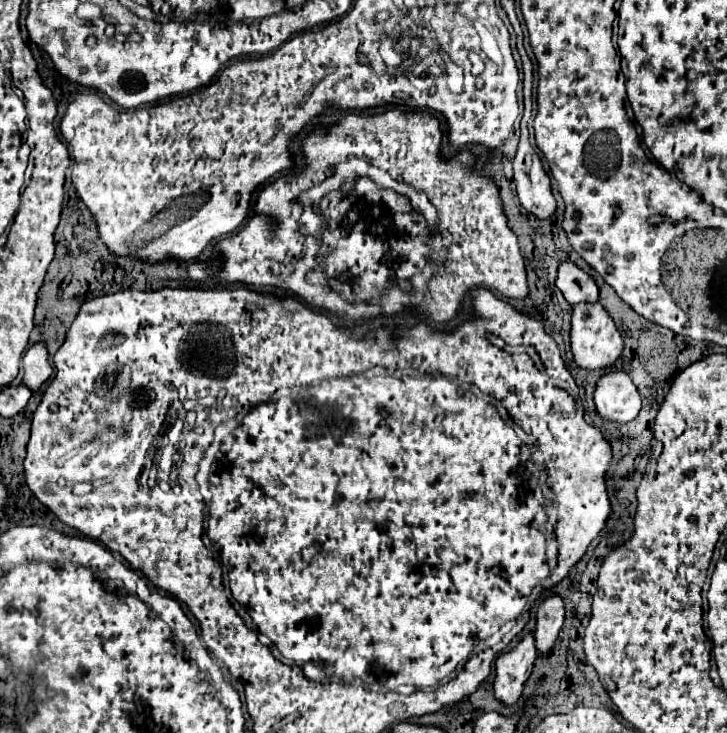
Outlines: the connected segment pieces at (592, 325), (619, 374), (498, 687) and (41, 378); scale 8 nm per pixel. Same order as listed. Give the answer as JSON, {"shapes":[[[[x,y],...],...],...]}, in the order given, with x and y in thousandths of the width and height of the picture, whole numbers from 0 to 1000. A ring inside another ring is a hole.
{"shapes":[[[[799,412],[796,417],[791,417],[785,445],[788,445],[785,447],[785,475],[788,475],[791,494],[799,502],[807,502],[807,505],[838,502],[854,486],[857,461],[854,461],[851,450],[846,447],[846,439],[840,437],[835,423],[824,412],[816,412],[816,415]]],[[[843,505],[821,518],[818,554],[827,570],[862,578],[876,570],[882,559],[879,535],[860,505]]],[[[722,868],[706,889],[695,889],[681,903],[681,952],[695,963],[714,958],[719,936],[733,917],[739,884],[733,868]]],[[[48,469],[34,480],[34,486],[32,486],[32,505],[34,505],[32,527],[51,535],[56,529],[56,524],[67,518],[67,513],[73,510],[73,499],[65,488],[67,488],[67,483],[59,469]]]]}

